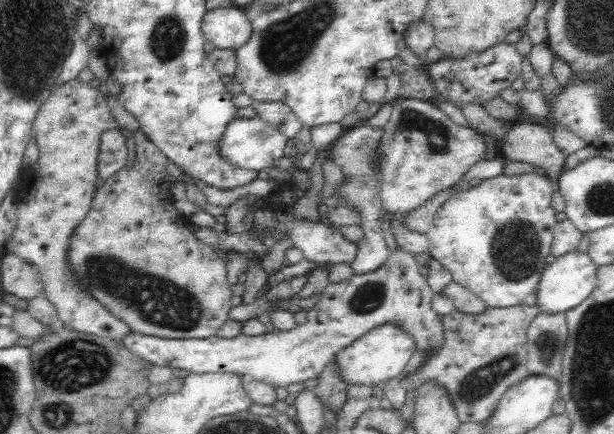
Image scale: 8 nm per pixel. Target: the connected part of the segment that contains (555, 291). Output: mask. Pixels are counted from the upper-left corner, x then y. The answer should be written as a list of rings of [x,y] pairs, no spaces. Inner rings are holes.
[[[571,250],[556,257],[554,262],[545,266],[535,291],[537,294],[536,304],[540,311],[549,314],[565,313],[568,309],[579,305],[586,297],[589,297],[597,285],[596,269],[597,265],[593,263],[587,252]]]

